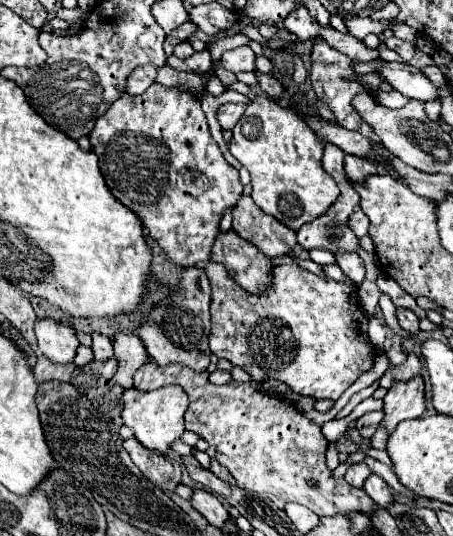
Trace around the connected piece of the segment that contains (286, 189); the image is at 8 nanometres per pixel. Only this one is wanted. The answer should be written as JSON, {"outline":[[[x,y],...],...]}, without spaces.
{"outline":[[[267,95],[255,97],[253,103],[245,109],[237,125],[233,127],[233,139],[229,143],[233,157],[251,173],[251,187],[253,199],[257,207],[275,219],[283,221],[287,227],[297,231],[301,225],[313,221],[321,213],[329,209],[329,205],[339,197],[339,187],[333,177],[323,169],[323,143],[319,141],[317,133],[289,107],[281,107],[277,101],[269,99]]]}

